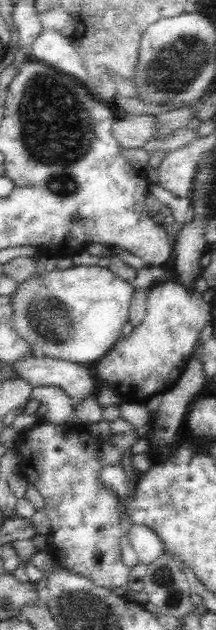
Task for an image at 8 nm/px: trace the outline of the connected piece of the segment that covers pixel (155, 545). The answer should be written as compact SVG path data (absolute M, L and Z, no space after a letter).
M132 524L125 536L141 563L148 564L165 552L162 539L145 524Z

